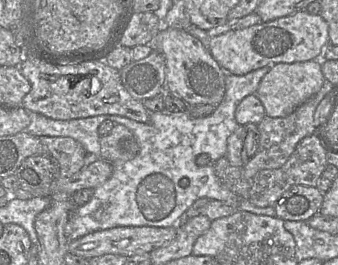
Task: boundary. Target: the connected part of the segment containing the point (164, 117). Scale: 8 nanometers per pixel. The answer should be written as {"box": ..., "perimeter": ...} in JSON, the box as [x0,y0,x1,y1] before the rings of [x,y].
{"box":[65,66,276,241],"perimeter":[[[264,66],[245,75],[225,72],[224,97],[215,110],[205,117],[194,118],[187,112],[149,112],[149,120],[140,123],[126,117],[108,115],[107,120],[124,125],[134,134],[138,153],[130,160],[111,163],[109,179],[94,189],[89,202],[78,206],[66,224],[65,234],[69,241],[115,227],[177,227],[185,218],[187,209],[201,198],[218,200],[256,215],[276,217],[274,207],[254,206],[222,186],[213,165],[198,166],[195,162],[201,154],[207,154],[212,162],[226,156],[227,139],[238,127],[236,107],[244,97],[255,94],[269,69],[270,66]]]}

